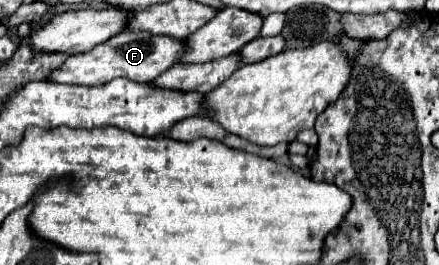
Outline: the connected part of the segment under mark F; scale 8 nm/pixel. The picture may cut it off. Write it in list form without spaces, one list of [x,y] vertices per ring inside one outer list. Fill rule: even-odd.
[[[121,31],[119,35],[107,39],[101,45],[95,45],[95,49],[85,53],[69,55],[51,75],[47,81],[53,83],[75,83],[75,85],[105,85],[107,81],[115,77],[125,77],[137,83],[151,83],[155,77],[159,77],[163,71],[173,67],[173,63],[183,55],[183,41],[169,39],[169,37],[157,37],[149,33],[131,33]]]

